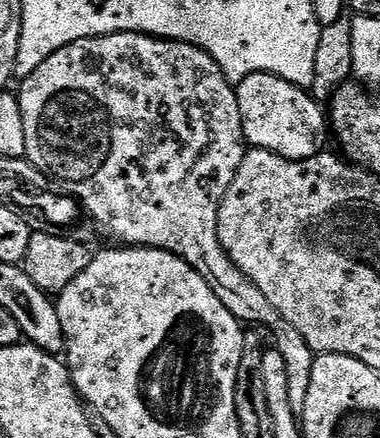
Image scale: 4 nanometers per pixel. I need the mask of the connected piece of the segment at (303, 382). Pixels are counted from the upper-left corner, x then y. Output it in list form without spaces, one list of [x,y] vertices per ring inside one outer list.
[[[118,32],[112,36],[78,40],[57,50],[57,54],[45,58],[45,62],[41,62],[41,66],[37,66],[37,70],[33,70],[33,74],[26,76],[20,84],[23,85],[17,88],[17,95],[21,106],[21,122],[25,122],[25,150],[27,151],[25,159],[39,172],[43,172],[48,181],[55,183],[56,180],[60,184],[58,187],[66,195],[75,197],[83,205],[84,213],[96,225],[99,223],[109,235],[116,236],[119,239],[116,241],[127,246],[160,248],[173,253],[174,256],[180,256],[190,268],[197,270],[197,274],[201,274],[201,278],[205,278],[213,294],[221,298],[221,306],[225,306],[225,310],[229,310],[229,314],[233,314],[233,318],[237,318],[240,324],[244,326],[256,324],[259,328],[268,328],[272,338],[275,339],[272,340],[273,347],[281,354],[281,358],[285,358],[289,406],[296,414],[302,413],[305,398],[309,395],[309,378],[313,378],[313,362],[317,353],[311,349],[309,342],[305,342],[305,338],[301,338],[301,333],[290,322],[285,322],[285,318],[281,318],[273,302],[269,302],[269,298],[265,298],[265,294],[261,294],[261,290],[253,286],[250,278],[241,274],[241,270],[228,258],[217,234],[219,207],[241,166],[245,151],[242,116],[238,108],[236,89],[221,70],[221,66],[217,66],[217,62],[213,62],[213,58],[205,50],[192,44],[183,44],[180,40],[161,40],[157,36],[147,36],[143,32]]]

